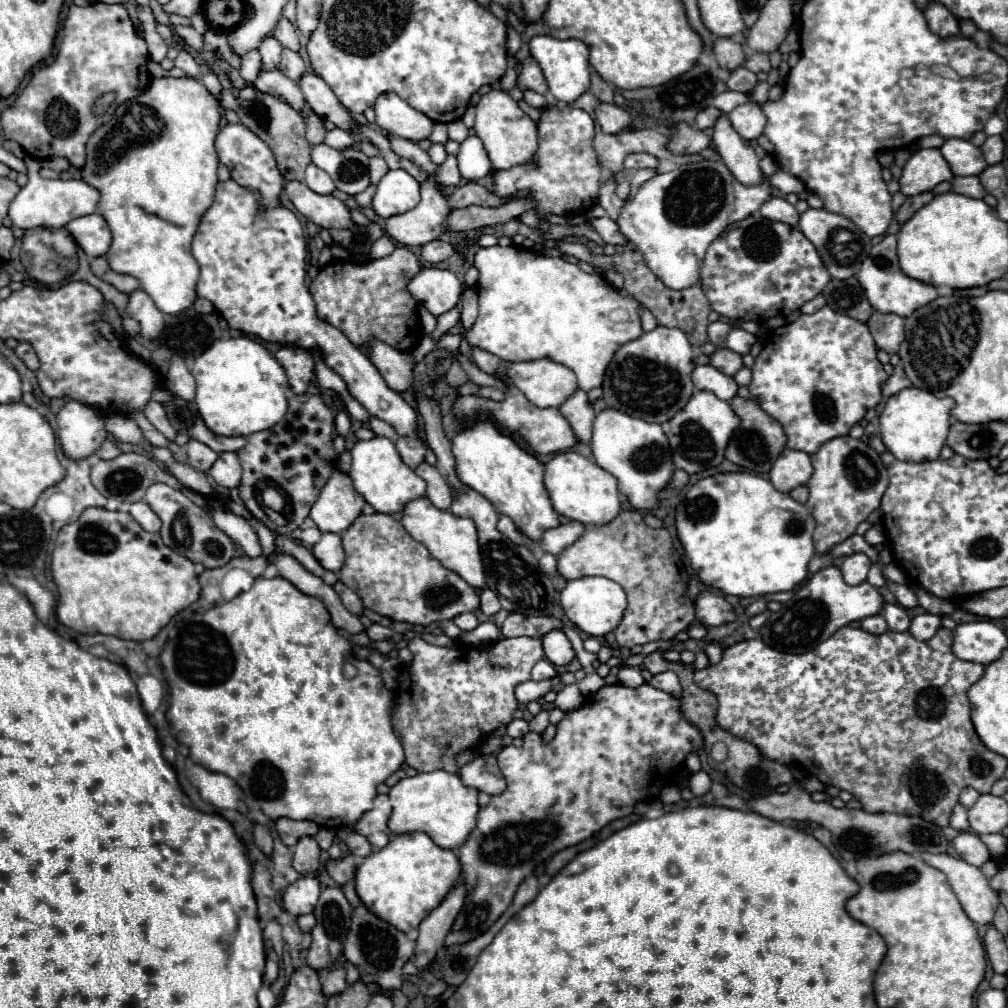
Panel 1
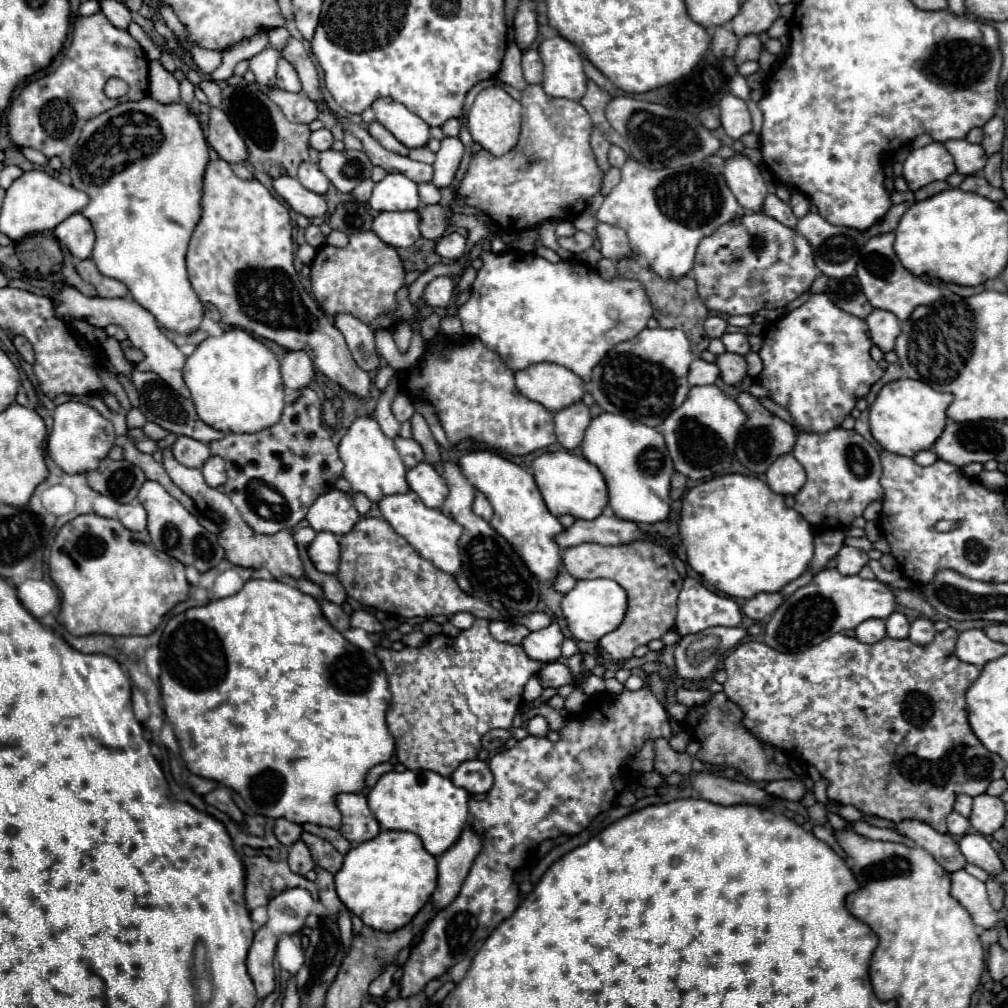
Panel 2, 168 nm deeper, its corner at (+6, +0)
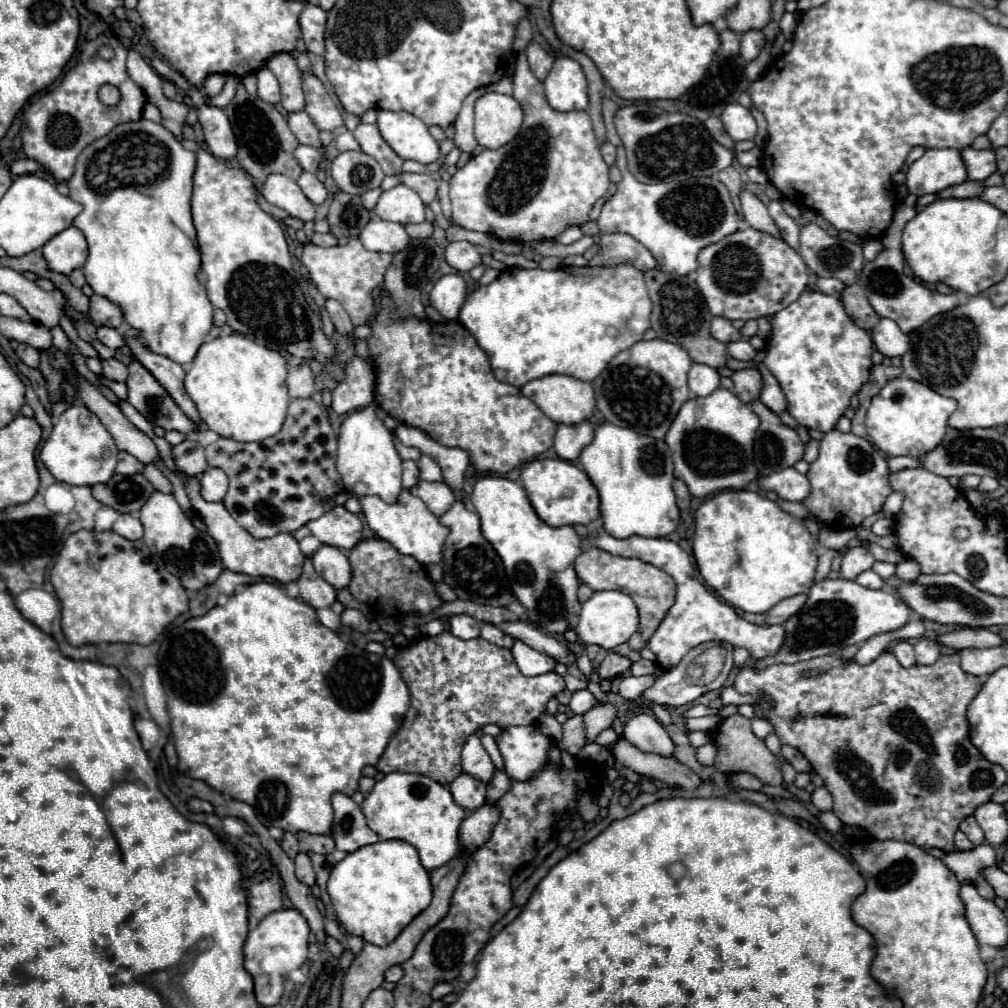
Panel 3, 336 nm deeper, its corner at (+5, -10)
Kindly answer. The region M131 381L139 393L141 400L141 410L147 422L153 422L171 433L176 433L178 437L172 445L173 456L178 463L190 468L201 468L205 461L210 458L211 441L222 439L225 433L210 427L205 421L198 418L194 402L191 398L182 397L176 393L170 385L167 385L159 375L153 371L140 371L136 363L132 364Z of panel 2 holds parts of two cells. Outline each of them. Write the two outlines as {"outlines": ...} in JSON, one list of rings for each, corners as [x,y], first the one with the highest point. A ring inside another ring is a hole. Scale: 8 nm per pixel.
{"outlines":[[[[136,363],[132,364],[131,381],[135,389],[139,393],[139,400],[141,400],[141,410],[146,417],[147,422],[153,422],[166,429],[171,433],[176,433],[178,436],[192,437],[192,439],[202,441],[202,443],[209,444],[211,441],[222,439],[225,433],[210,427],[205,421],[198,418],[194,402],[191,398],[182,397],[176,393],[170,385],[167,385],[159,375],[153,371],[140,371],[136,367]]],[[[178,436],[171,449],[178,463],[190,468],[203,467],[211,456],[209,444],[192,437]]]]}

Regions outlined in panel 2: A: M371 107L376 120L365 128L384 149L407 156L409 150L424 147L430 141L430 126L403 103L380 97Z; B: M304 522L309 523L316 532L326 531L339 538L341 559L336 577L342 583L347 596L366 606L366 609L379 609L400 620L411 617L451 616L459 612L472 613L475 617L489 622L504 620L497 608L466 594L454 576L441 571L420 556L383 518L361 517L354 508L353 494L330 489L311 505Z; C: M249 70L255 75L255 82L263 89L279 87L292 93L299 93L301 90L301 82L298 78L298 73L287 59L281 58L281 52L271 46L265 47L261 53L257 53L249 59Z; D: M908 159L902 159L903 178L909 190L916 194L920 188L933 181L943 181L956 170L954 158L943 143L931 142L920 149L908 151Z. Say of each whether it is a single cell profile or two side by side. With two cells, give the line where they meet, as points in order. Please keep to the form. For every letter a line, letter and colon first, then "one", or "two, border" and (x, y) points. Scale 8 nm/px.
A: two, border (376, 120), (387, 128), (408, 150)
B: two, border (362, 517), (347, 532), (338, 537)
C: two, border (280, 57), (277, 60), (276, 66), (277, 85)
D: one

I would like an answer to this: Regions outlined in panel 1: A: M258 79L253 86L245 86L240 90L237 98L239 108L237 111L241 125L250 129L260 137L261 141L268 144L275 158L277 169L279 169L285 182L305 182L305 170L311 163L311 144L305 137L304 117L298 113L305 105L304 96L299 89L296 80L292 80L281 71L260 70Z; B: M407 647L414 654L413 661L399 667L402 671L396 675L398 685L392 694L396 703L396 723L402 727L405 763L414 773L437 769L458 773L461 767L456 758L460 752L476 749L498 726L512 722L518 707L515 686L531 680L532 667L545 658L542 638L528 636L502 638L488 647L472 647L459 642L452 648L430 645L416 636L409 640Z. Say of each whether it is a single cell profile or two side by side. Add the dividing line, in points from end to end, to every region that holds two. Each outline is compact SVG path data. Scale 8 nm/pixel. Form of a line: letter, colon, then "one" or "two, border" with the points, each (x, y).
A: two, border (252, 86), (285, 100), (298, 112)
B: one

